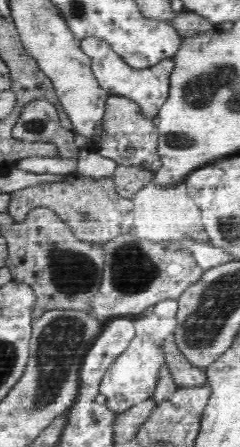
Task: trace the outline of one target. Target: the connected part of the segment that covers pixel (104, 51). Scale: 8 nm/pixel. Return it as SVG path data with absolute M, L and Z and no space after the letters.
M98 37L80 39L80 46L82 51L92 59L91 69L99 87L110 95L125 96L130 100L137 101L140 104L141 112L153 120L168 98L169 74L174 68L174 60L164 59L148 68L132 68L118 53L113 51L110 44Z

